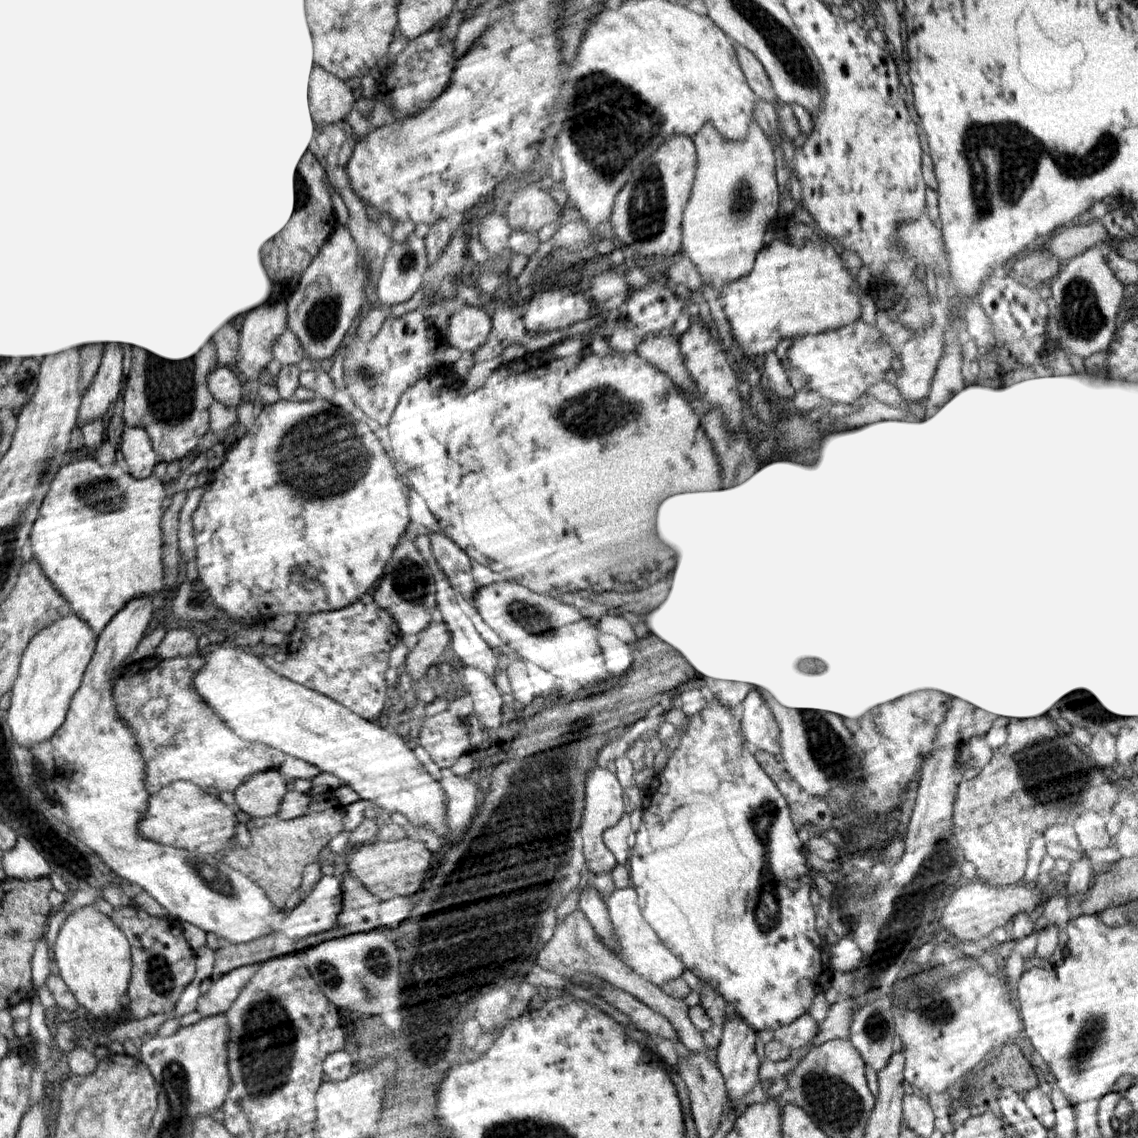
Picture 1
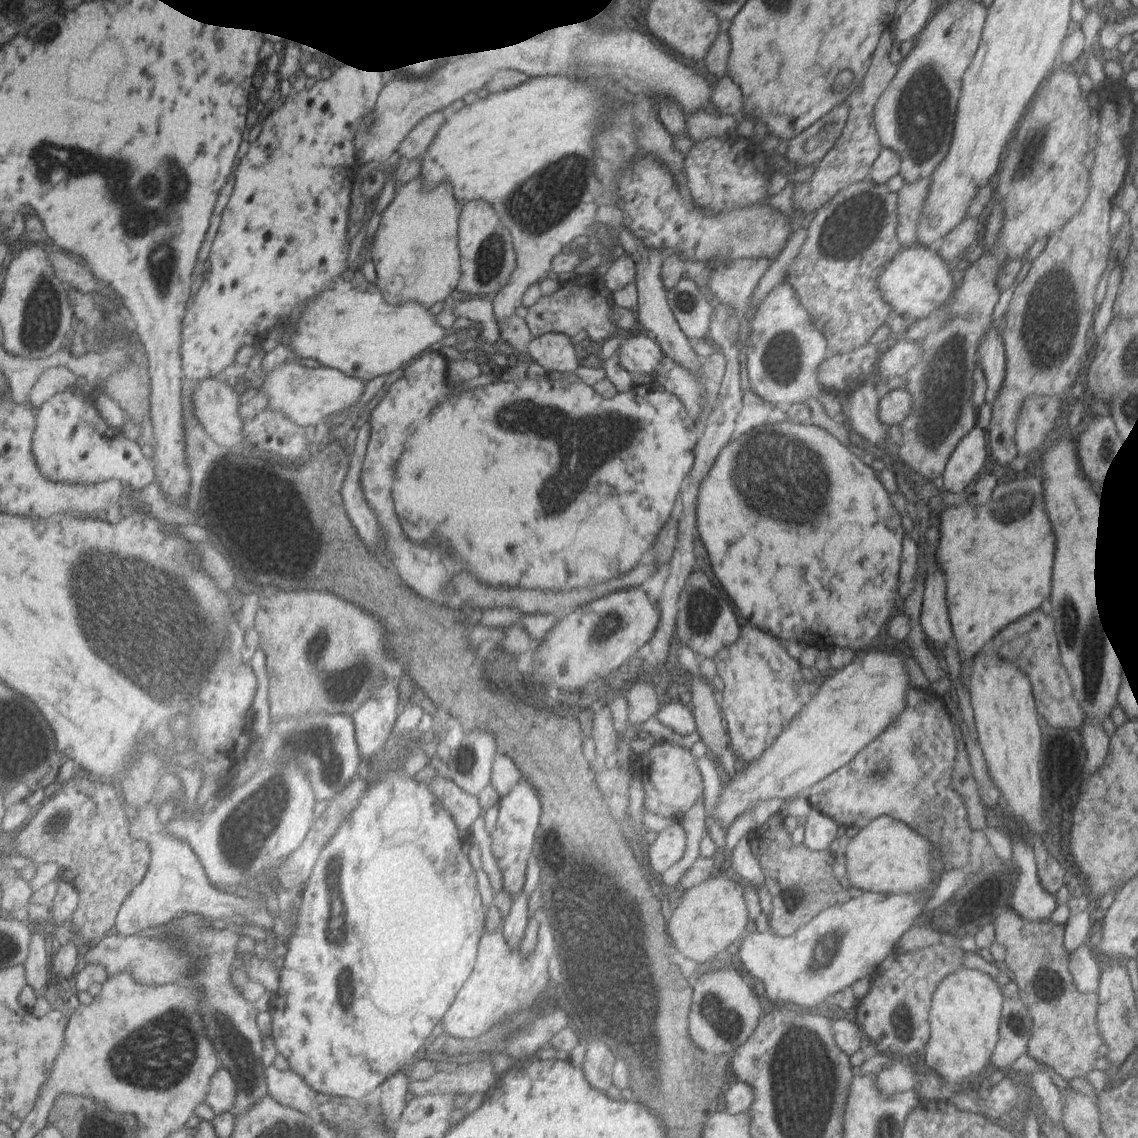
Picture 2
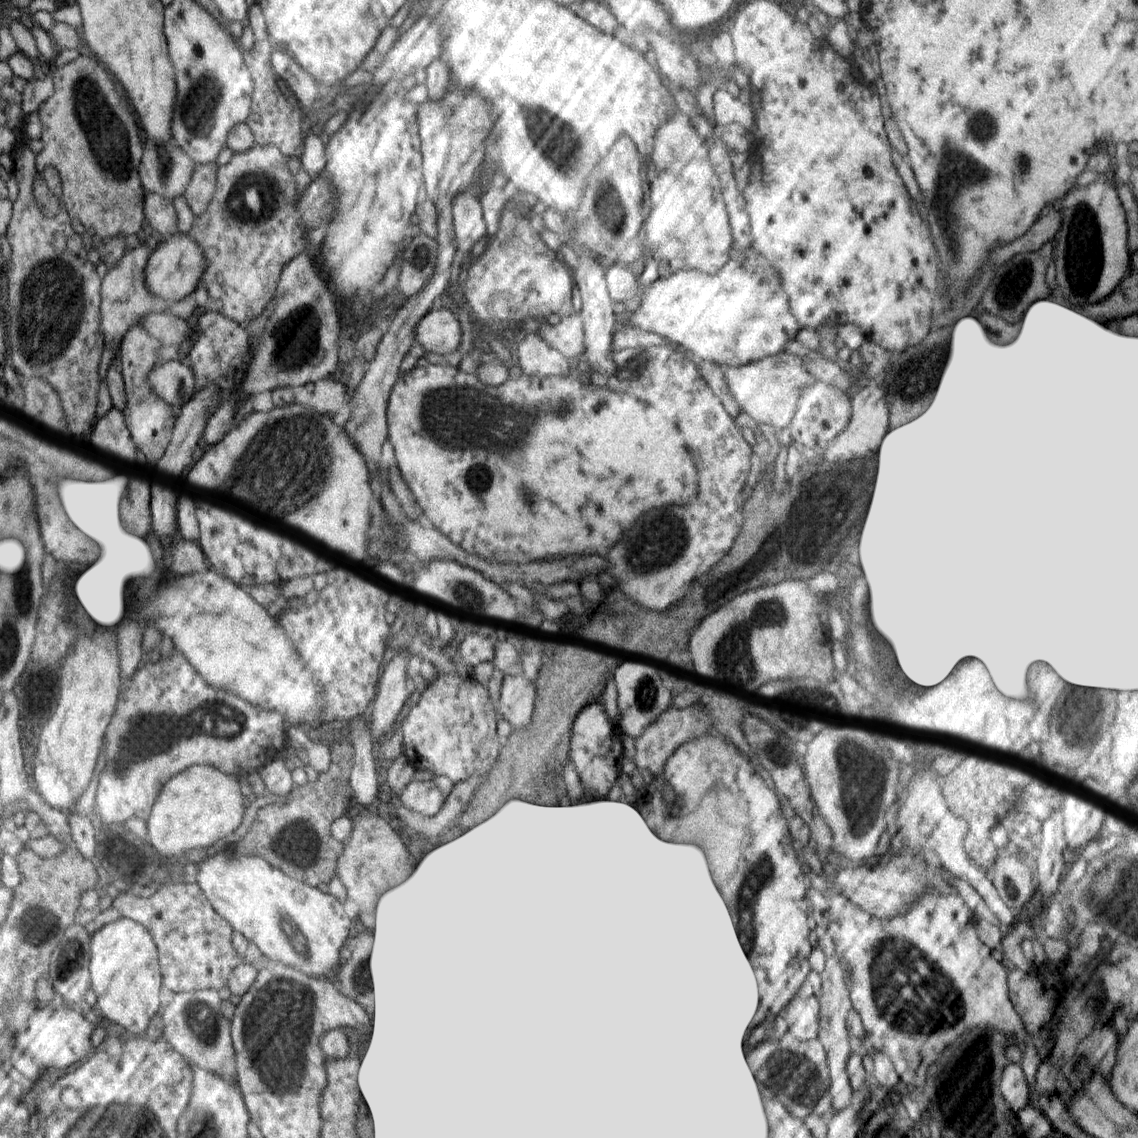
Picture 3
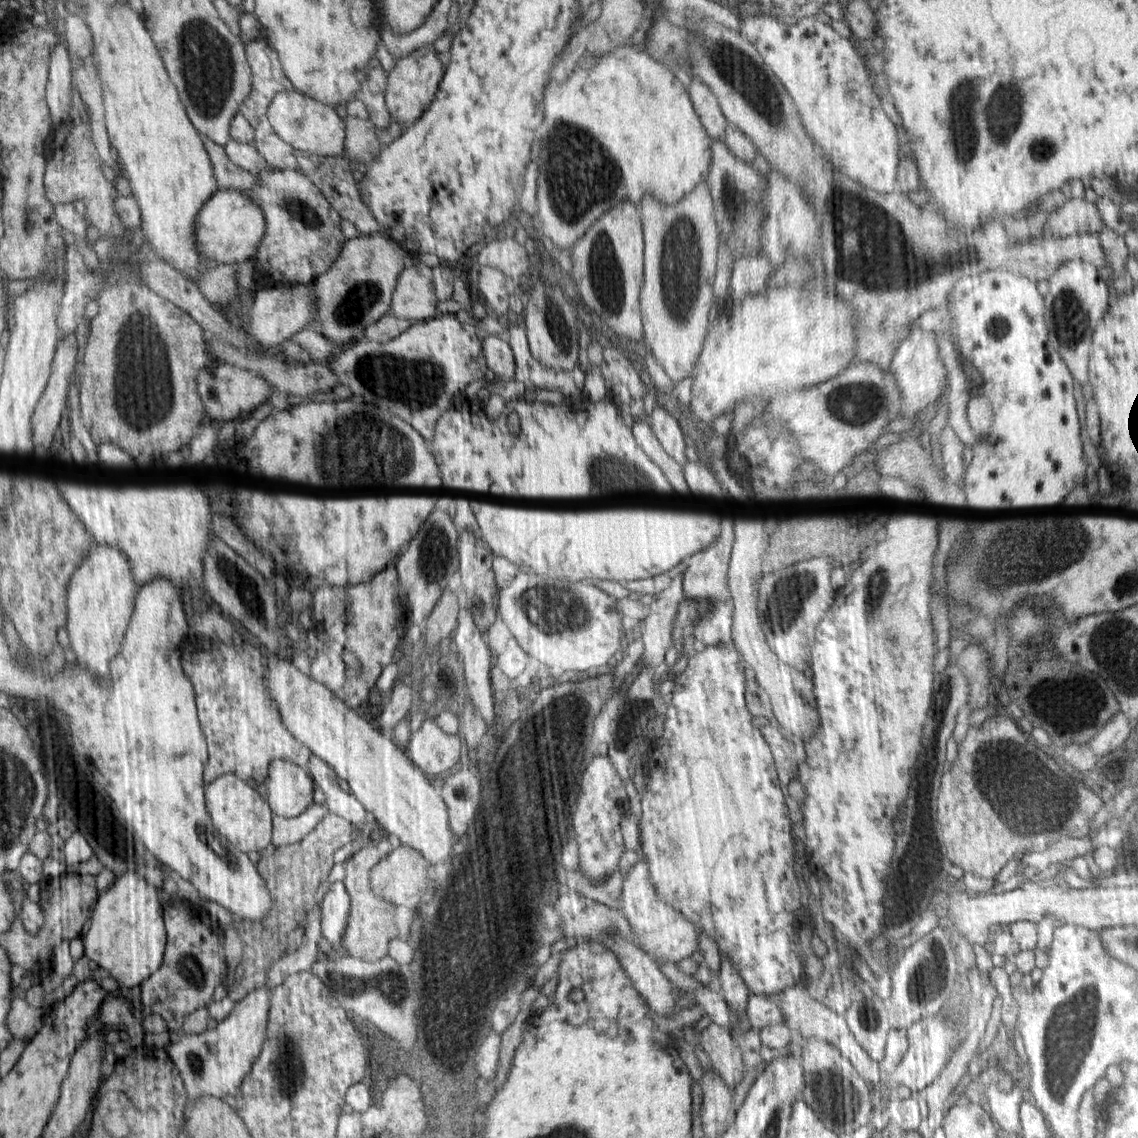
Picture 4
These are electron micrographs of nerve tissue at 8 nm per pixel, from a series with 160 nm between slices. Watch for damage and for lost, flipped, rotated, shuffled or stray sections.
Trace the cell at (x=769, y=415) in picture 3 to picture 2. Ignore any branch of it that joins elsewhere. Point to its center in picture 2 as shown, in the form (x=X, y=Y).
(x=311, y=396)

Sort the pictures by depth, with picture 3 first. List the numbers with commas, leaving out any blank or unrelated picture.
3, 2, 1, 4

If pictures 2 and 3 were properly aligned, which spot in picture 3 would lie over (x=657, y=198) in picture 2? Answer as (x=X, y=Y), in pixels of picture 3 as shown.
(x=456, y=143)

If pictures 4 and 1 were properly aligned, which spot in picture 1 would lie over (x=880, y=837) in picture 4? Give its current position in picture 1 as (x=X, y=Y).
(x=894, y=855)

